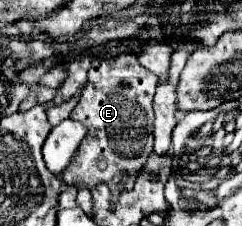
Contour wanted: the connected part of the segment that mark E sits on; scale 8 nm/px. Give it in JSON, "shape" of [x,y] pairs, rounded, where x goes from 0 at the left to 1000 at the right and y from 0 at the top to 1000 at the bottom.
{"shape":[[[541,235],[483,243],[459,261],[426,261],[426,252],[384,261],[384,296],[368,305],[368,367],[343,394],[326,456],[293,491],[293,527],[335,535],[360,562],[360,597],[343,606],[318,686],[302,695],[285,739],[260,757],[260,801],[277,819],[302,819],[318,836],[384,836],[409,801],[442,810],[459,836],[459,925],[475,925],[475,898],[483,898],[508,836],[550,836],[558,792],[574,783],[574,765],[607,730],[616,686],[632,677],[632,624],[640,624],[632,615],[632,544],[640,544],[632,420],[640,420],[640,385],[649,385],[649,341],[632,341],[632,323],[616,323],[566,270],[566,252]]]}

